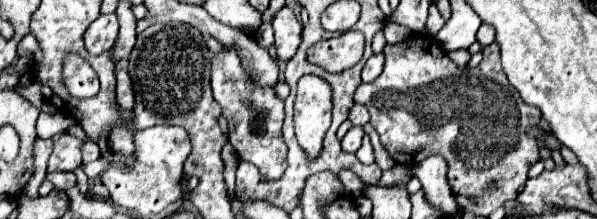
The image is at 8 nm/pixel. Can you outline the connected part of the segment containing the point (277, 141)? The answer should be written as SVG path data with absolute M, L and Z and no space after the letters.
M222 51L212 57L212 91L214 99L222 107L222 115L230 125L230 143L238 157L258 167L260 175L268 181L276 181L286 171L288 147L282 139L284 103L276 97L272 87L256 87L250 77L242 71L240 59L234 51Z

